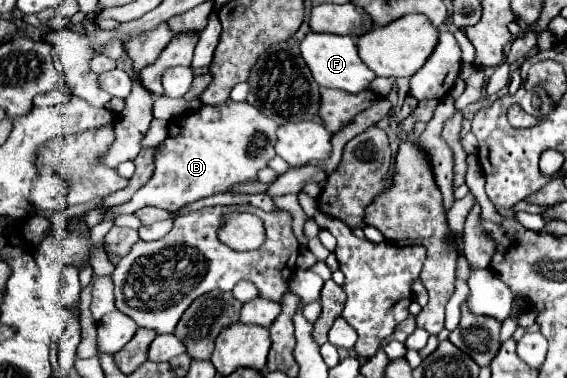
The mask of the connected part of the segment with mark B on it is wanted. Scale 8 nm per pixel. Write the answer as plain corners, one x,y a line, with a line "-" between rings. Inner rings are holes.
232,100
218,106
206,104
200,112
174,118
154,160
156,170
152,180
140,188
130,202
106,210
104,220
120,214
134,214
144,206
178,210
182,202
196,202
218,192
228,192
238,182
256,180
256,172
276,156
276,128
278,124
268,120
252,104

